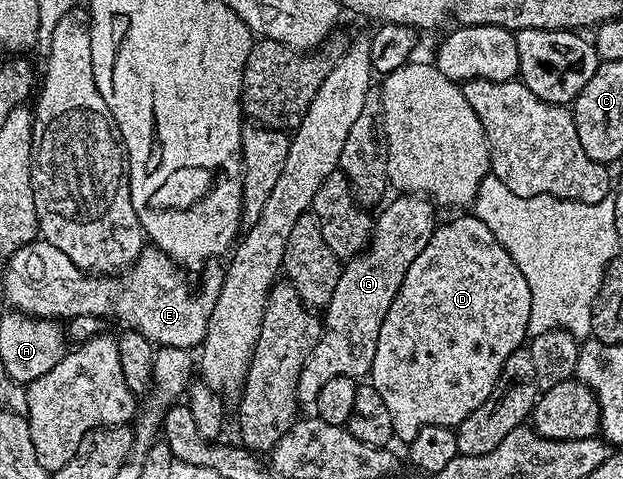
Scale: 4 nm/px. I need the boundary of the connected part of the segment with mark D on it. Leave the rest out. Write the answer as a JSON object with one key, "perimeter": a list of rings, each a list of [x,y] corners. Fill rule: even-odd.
{"perimeter":[[[467,214],[467,216],[458,216],[455,220],[448,221],[447,224],[439,223],[435,227],[434,233],[428,238],[428,246],[424,246],[424,250],[420,250],[420,254],[416,254],[416,262],[412,262],[412,266],[408,266],[408,274],[404,274],[404,282],[400,286],[396,298],[392,298],[392,306],[388,306],[388,314],[384,314],[384,322],[380,326],[380,334],[376,342],[376,354],[372,358],[372,366],[368,373],[369,383],[374,385],[380,398],[384,398],[384,406],[388,406],[388,414],[392,414],[395,437],[399,441],[402,439],[402,442],[408,442],[424,426],[439,424],[448,428],[464,422],[464,418],[468,418],[468,414],[472,414],[472,410],[476,410],[476,406],[480,406],[480,402],[484,402],[484,398],[488,398],[488,394],[492,394],[492,390],[504,370],[506,359],[527,343],[528,318],[531,310],[532,294],[528,290],[528,282],[524,278],[524,274],[520,274],[520,266],[516,266],[512,254],[508,254],[508,250],[504,250],[504,246],[500,246],[500,242],[492,234],[492,230],[488,230],[488,226],[484,226],[484,222],[480,222],[478,216]]]}

